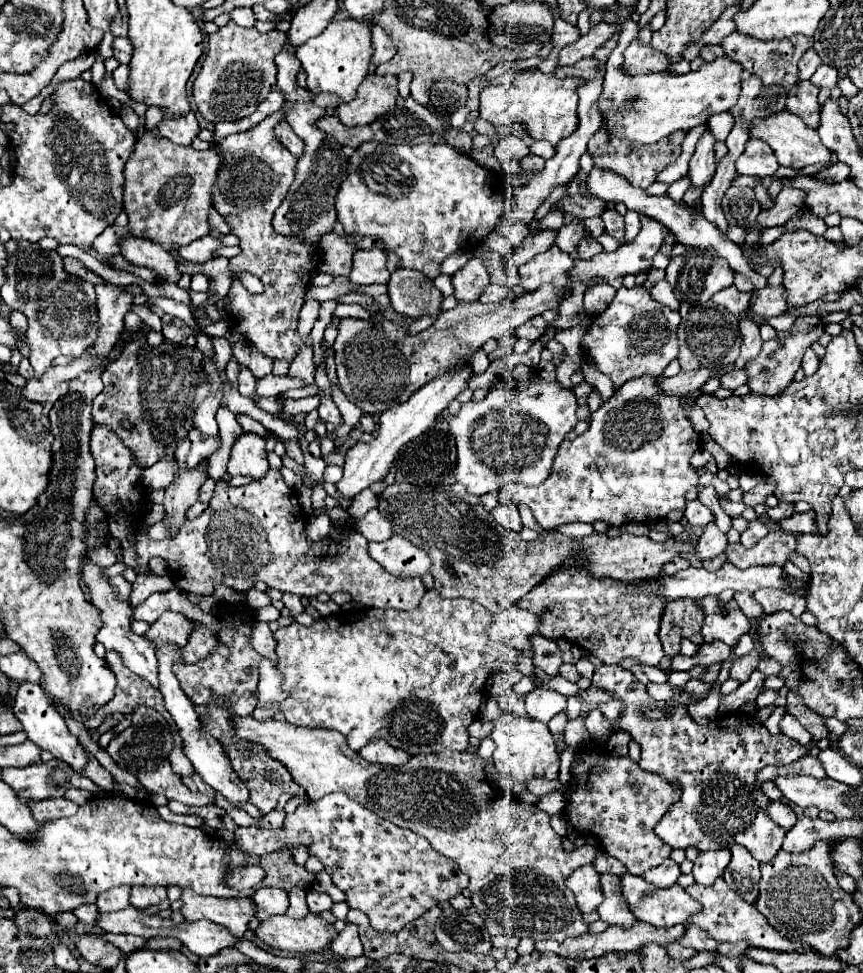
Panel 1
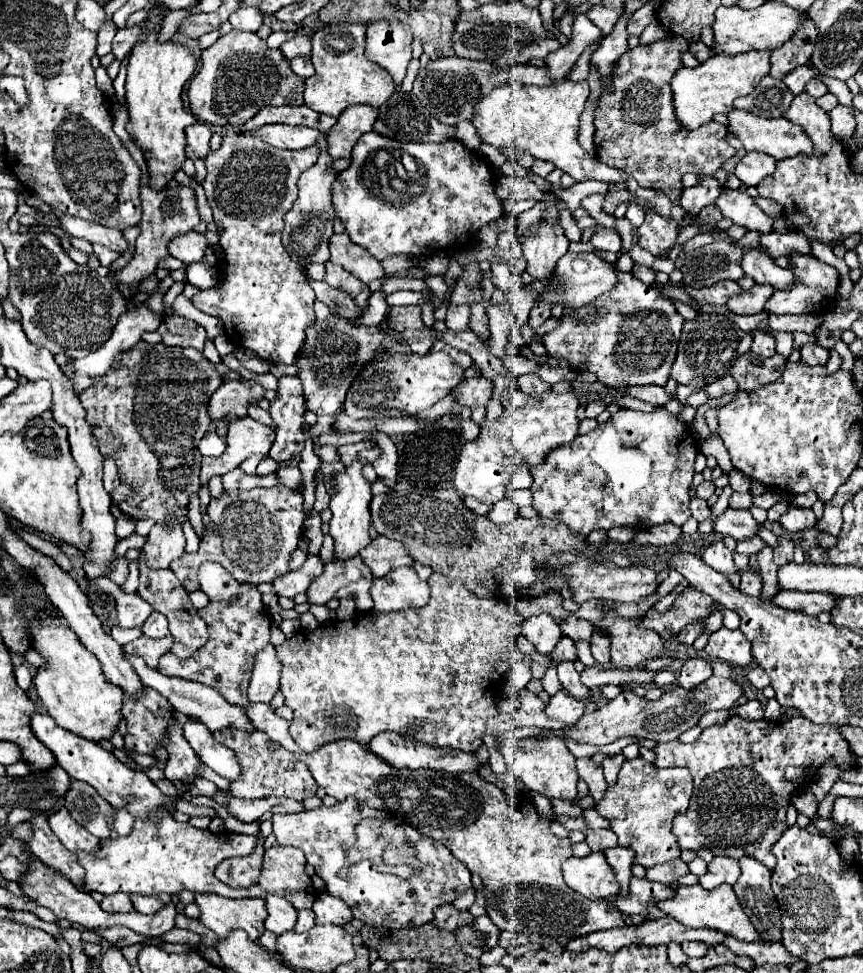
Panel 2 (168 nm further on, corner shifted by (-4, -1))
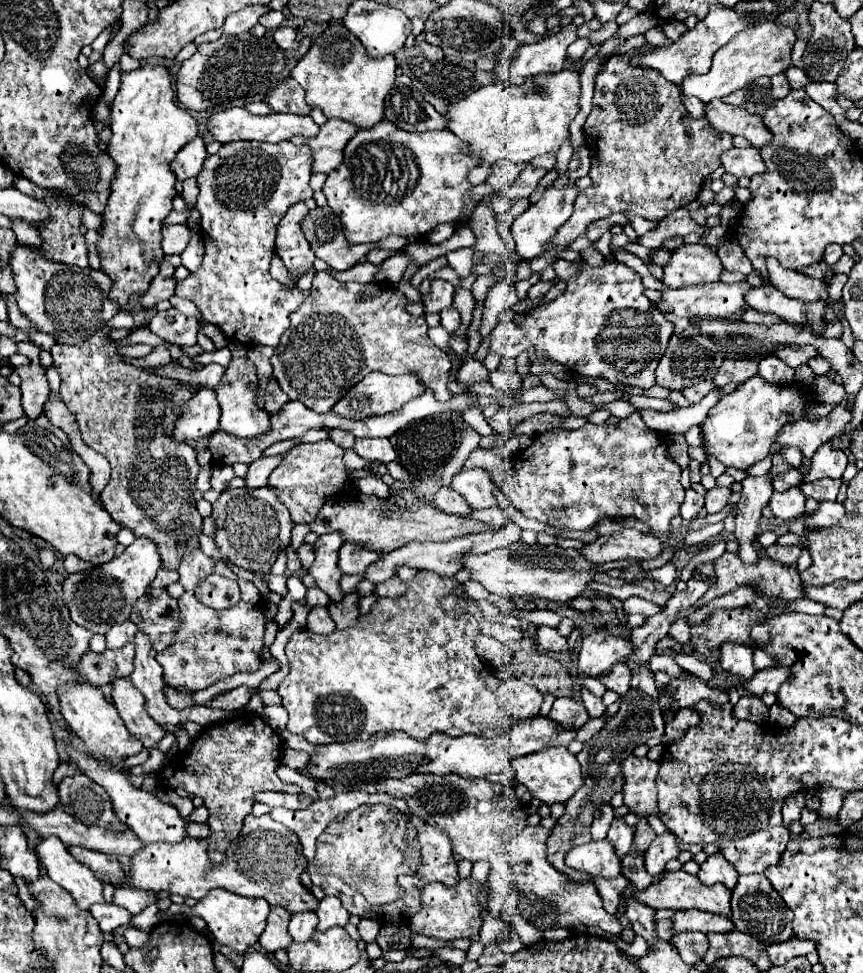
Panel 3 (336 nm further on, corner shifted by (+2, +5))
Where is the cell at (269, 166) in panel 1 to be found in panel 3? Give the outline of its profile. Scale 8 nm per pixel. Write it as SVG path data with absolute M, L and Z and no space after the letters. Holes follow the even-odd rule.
M230 141L222 145L216 155L208 155L198 179L198 201L196 209L202 215L202 231L204 231L204 259L196 273L190 273L184 281L176 283L176 295L192 301L202 317L218 325L220 331L236 343L246 347L268 345L276 347L282 333L290 325L290 313L296 311L304 303L304 291L298 287L284 287L276 281L268 267L274 257L274 237L276 227L290 205L298 201L308 201L312 197L312 189L308 185L312 175L312 151L308 145L292 145L292 141L280 143L264 143L264 141Z

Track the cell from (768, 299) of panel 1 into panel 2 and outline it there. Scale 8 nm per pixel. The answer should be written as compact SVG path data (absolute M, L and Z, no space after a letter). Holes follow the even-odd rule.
M754 285L752 289L742 291L740 295L732 295L726 303L726 309L730 313L736 313L736 315L760 313L760 311L764 311L764 303L766 303L766 299L770 299L772 293L774 293L772 287Z

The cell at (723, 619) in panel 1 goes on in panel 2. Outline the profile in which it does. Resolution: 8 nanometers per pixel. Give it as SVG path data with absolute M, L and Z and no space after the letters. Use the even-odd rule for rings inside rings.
M718 629L710 635L706 645L706 653L710 659L722 659L732 667L748 667L752 663L752 645L742 635L740 629Z

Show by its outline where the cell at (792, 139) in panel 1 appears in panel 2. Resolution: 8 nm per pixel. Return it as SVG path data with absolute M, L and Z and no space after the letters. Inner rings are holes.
M732 109L728 113L728 131L732 135L736 135L744 143L746 151L760 151L760 153L772 155L774 159L786 159L786 157L794 157L798 153L810 153L812 151L812 143L804 135L802 127L786 121L784 117L780 117L780 119L764 119L764 117L758 117L754 113Z

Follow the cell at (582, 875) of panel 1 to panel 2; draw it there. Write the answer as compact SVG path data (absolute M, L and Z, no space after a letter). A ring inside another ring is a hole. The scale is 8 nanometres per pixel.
M602 851L588 857L570 857L562 863L564 881L570 889L586 895L588 899L608 899L618 893L618 881L614 869L608 865Z

